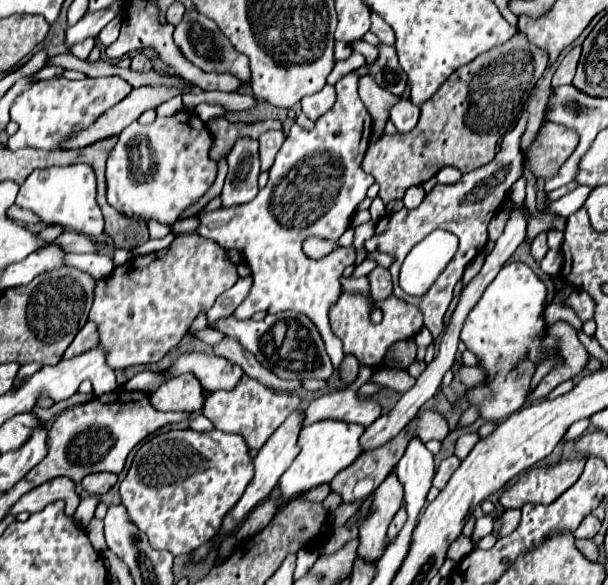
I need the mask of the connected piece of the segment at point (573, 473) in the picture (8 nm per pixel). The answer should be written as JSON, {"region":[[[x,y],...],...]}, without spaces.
{"region":[[[569,459],[553,467],[531,469],[519,479],[519,483],[503,493],[501,503],[507,509],[521,509],[527,503],[549,505],[579,479],[583,465],[585,459]]]}

